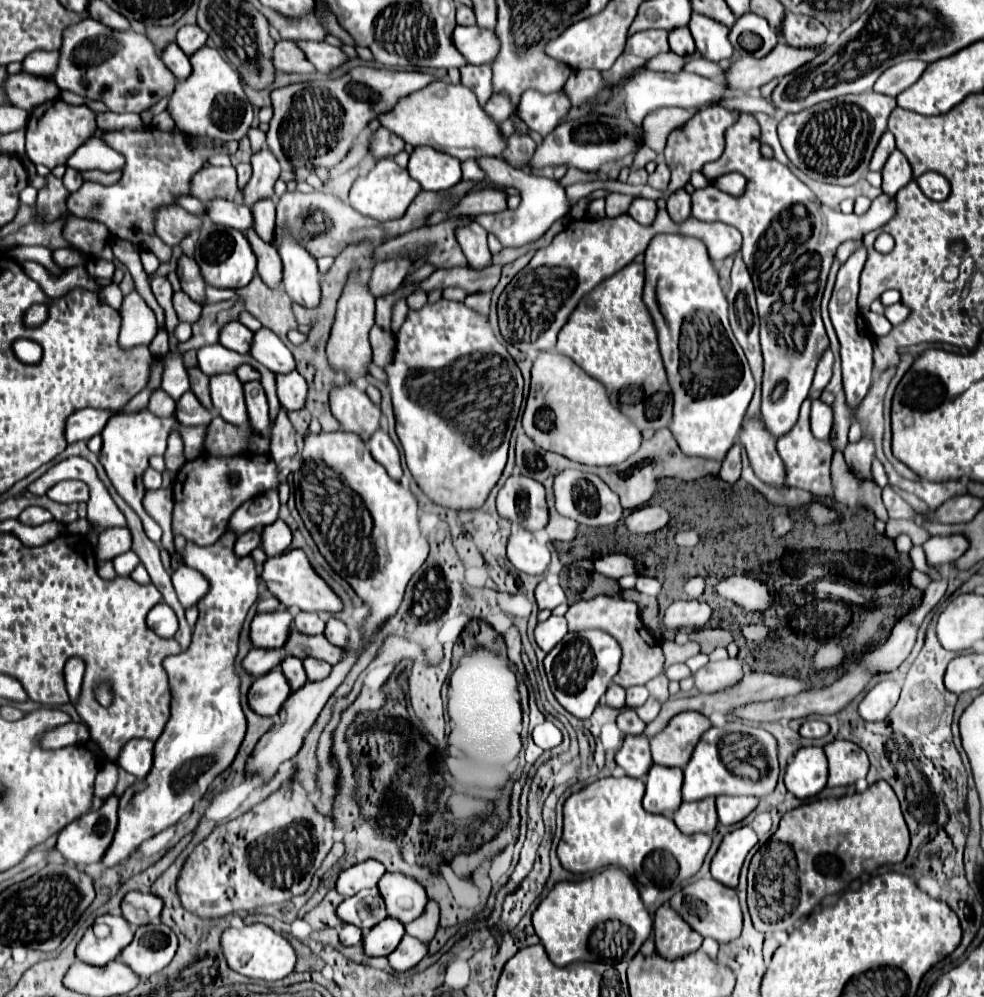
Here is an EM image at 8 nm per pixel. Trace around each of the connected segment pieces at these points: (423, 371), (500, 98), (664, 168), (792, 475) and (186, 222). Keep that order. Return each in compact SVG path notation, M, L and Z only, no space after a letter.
M440 299L434 305L424 305L420 311L408 311L408 317L404 321L404 325L400 327L400 331L396 333L396 351L394 351L394 361L386 367L388 373L388 387L392 391L392 403L394 403L394 415L396 415L396 433L400 437L400 443L404 447L404 457L406 457L406 465L416 481L416 485L426 493L428 499L432 499L436 505L454 509L454 511L474 511L480 509L490 491L494 489L494 485L498 483L502 469L506 465L506 455L508 455L508 441L520 411L520 403L522 403L522 373L518 369L518 365L514 363L514 359L510 357L510 353L506 351L504 345L498 343L498 339L494 337L488 319L484 315L478 315L476 311L468 309L464 303L456 303L456 301L446 301Z
M494 93L488 103L484 105L484 111L498 123L506 121L510 117L510 113L514 113L514 107L510 105L510 99L504 93Z
M658 159L656 171L648 177L648 185L652 185L654 189L660 189L660 191L664 191L668 187L668 165L664 163L664 159Z
M808 397L802 403L798 423L792 427L790 433L786 433L784 437L778 439L778 453L780 453L780 457L786 465L786 483L788 483L788 487L800 487L800 489L812 491L816 497L834 499L834 487L832 487L832 479L830 479L830 463L832 463L834 449L832 449L830 441L820 441L820 439L812 437L810 408L811 400Z
M170 205L168 209L160 209L160 213L156 213L156 235L166 245L178 245L188 233L200 229L200 225L200 217L176 205Z

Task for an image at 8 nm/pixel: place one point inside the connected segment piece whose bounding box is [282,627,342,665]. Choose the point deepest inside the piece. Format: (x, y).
(300, 645)

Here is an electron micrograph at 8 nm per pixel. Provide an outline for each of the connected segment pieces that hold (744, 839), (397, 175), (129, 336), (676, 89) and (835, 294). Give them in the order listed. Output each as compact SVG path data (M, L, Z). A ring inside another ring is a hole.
M740 827L736 831L728 833L722 839L722 843L712 859L712 867L710 867L712 877L716 881L720 881L722 885L736 889L744 857L756 843L758 843L758 837L750 827Z
M386 157L386 159L376 161L374 169L368 175L358 177L354 181L354 185L350 189L350 205L360 215L372 217L372 219L384 223L384 221L392 221L396 217L402 217L404 211L408 209L408 205L412 203L412 199L418 195L420 189L422 187L408 175L406 169L398 167L392 157Z
M130 293L128 297L124 297L120 315L122 315L120 343L124 347L150 343L158 333L154 311L144 303L144 299L138 293Z
M638 71L626 85L624 85L624 107L626 107L626 115L628 119L636 125L642 123L642 119L650 113L656 111L660 107L682 107L688 111L694 109L702 109L708 105L716 105L720 103L726 95L730 95L730 89L724 89L724 83L716 83L712 79L700 77L696 73L656 73L656 71Z
M858 249L854 255L850 255L850 259L840 267L838 277L836 277L836 285L832 291L832 299L828 305L830 311L830 319L832 325L836 329L838 341L840 341L840 357L842 357L842 377L844 377L844 391L846 391L846 399L852 407L856 407L862 397L868 393L870 383L872 383L872 347L874 347L874 337L870 331L866 331L866 323L858 311L858 281L860 281L860 273L866 261L866 249Z

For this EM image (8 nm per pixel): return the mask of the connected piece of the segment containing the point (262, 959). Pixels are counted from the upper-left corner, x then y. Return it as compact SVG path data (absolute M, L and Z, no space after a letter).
M264 923L246 925L242 929L228 927L220 937L220 945L224 949L224 957L230 969L250 979L264 979L264 981L284 979L288 973L294 971L294 965L296 965L296 953L292 945Z

